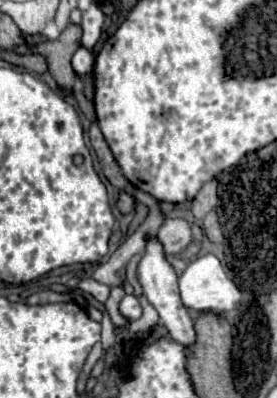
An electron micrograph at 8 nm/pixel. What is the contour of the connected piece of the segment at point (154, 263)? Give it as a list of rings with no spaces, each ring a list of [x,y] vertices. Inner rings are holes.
[[[149,239],[149,245],[141,257],[141,263],[139,263],[139,281],[141,281],[141,287],[143,287],[143,295],[149,299],[149,303],[157,309],[159,317],[161,317],[161,323],[167,327],[169,335],[185,345],[185,347],[191,347],[195,343],[195,327],[193,327],[193,319],[187,311],[187,307],[181,303],[181,297],[179,297],[179,287],[177,287],[177,275],[175,275],[175,269],[167,263],[165,259],[165,253],[161,253],[161,245],[157,245],[157,239]]]

